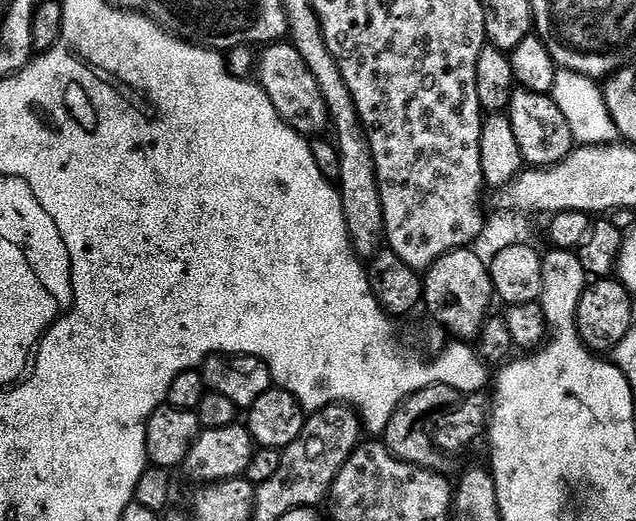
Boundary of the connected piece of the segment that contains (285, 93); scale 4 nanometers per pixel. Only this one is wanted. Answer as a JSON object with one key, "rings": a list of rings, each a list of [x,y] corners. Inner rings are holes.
{"rings":[[[280,40],[262,47],[263,55],[257,58],[258,85],[269,96],[273,108],[298,134],[304,136],[319,136],[328,129],[331,117],[325,104],[325,96],[321,96],[321,88],[317,88],[317,80],[313,80],[313,72],[309,72],[309,64],[297,52],[290,41]],[[315,134],[315,135],[311,135]]]}

